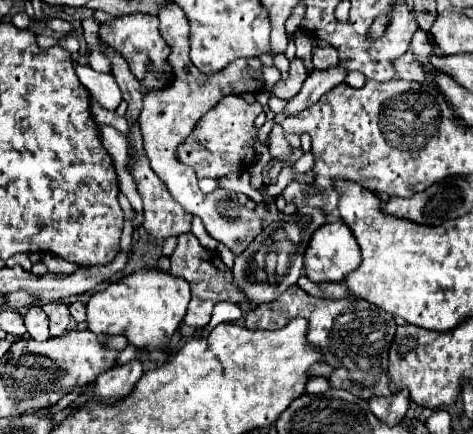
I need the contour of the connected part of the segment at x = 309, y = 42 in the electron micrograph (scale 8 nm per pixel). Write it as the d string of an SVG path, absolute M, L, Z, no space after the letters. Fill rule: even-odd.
M297 30L295 32L295 46L297 46L297 58L303 58L305 66L307 66L307 74L313 72L313 62L311 62L311 50L313 50L313 38L309 36L309 32Z

